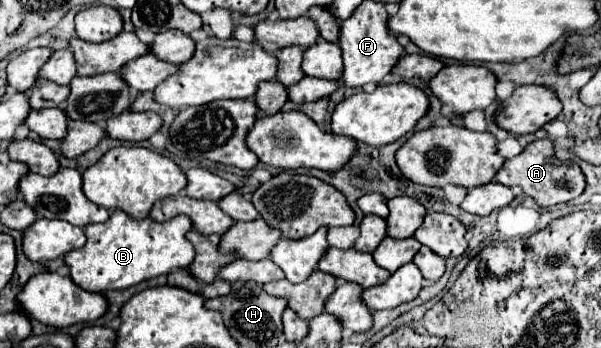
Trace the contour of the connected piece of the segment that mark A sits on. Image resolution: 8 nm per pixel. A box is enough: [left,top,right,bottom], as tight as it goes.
[495,137,585,207]

